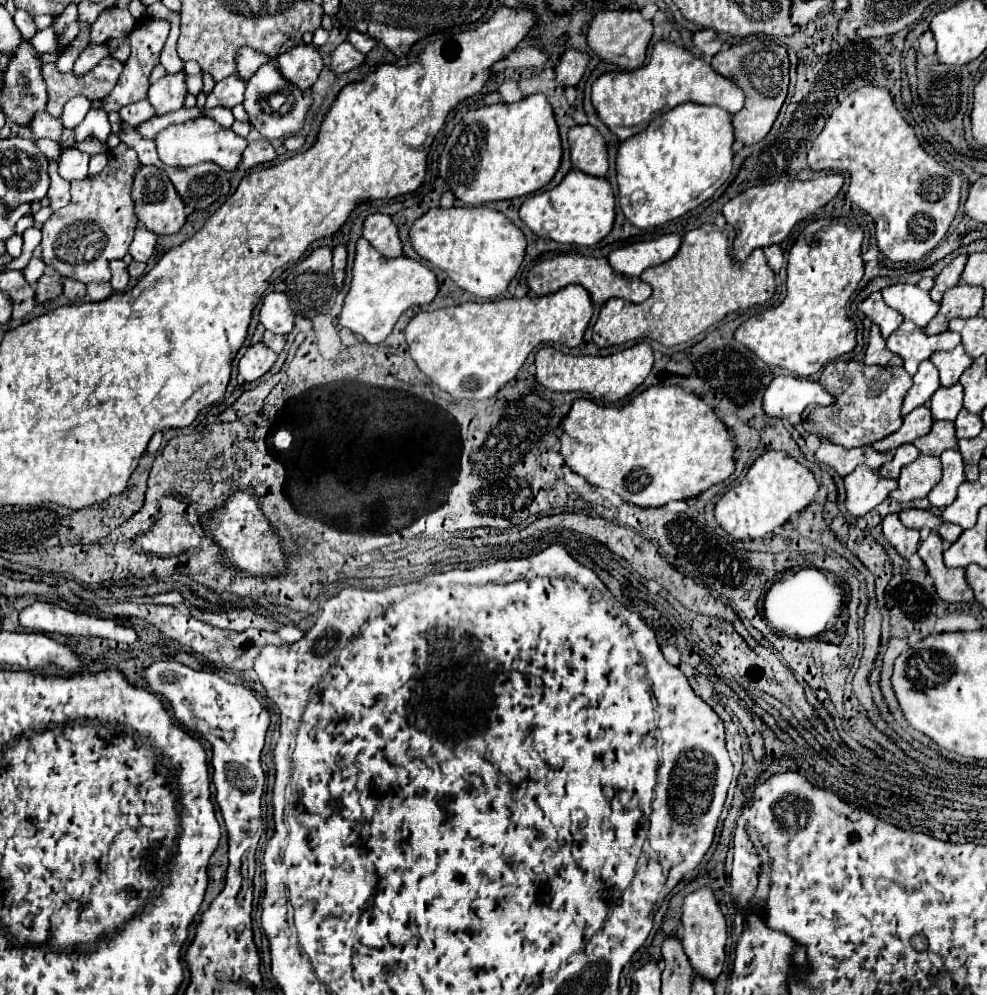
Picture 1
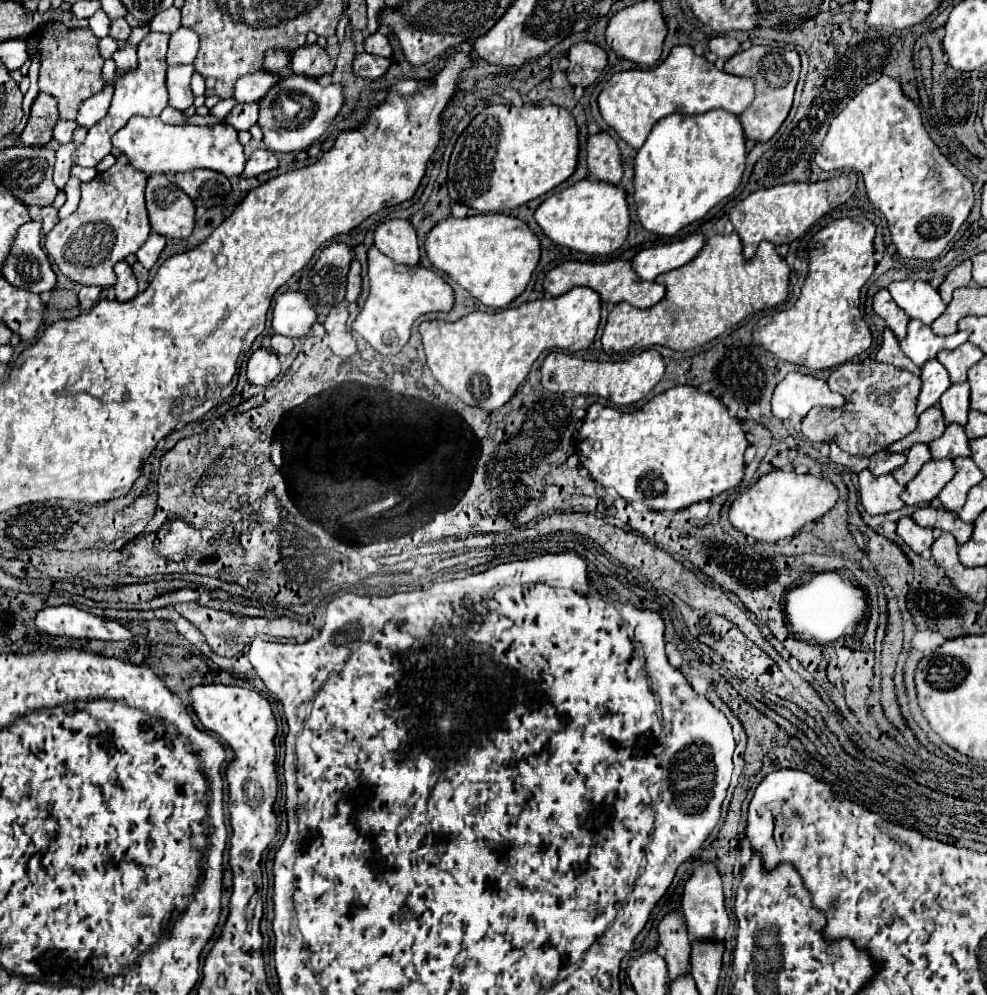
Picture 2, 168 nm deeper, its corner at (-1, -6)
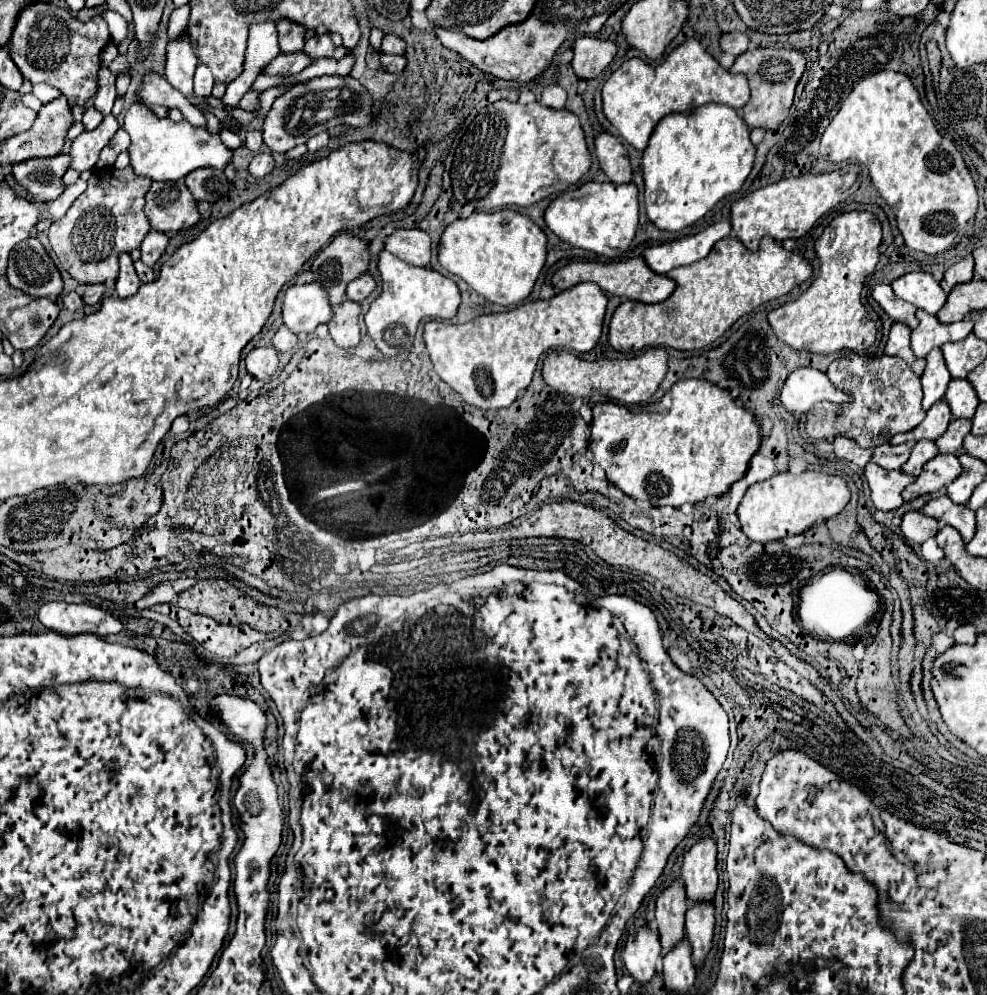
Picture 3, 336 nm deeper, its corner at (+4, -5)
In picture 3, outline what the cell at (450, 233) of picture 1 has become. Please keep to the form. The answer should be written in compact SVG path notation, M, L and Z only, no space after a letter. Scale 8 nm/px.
M511 209L473 213L467 219L449 223L437 247L437 259L443 269L461 277L475 293L503 307L517 305L531 293L535 279L545 265L545 255L545 233L529 217Z

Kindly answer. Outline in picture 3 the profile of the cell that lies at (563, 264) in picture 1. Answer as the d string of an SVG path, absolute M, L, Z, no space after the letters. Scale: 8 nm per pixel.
M633 257L633 259L617 261L617 263L595 263L595 261L585 261L583 263L583 261L575 261L575 263L569 263L569 265L561 267L559 271L555 271L555 275L551 279L551 285L555 287L555 291L565 291L565 289L569 289L577 283L583 283L583 281L597 283L605 293L617 295L623 301L631 299L631 301L639 301L639 303L665 301L675 289L675 283L665 275L653 273L647 267L647 263L643 261L643 257Z

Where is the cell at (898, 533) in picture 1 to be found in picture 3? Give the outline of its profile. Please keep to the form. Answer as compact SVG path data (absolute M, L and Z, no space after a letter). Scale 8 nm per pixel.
M909 511L903 515L901 533L911 543L925 543L929 537L937 535L937 521L933 517L925 517L921 511Z

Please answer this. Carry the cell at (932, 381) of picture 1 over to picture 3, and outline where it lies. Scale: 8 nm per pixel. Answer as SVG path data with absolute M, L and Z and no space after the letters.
M933 349L927 357L925 357L927 365L925 371L921 375L921 383L923 383L923 409L927 411L935 401L939 401L945 395L947 383L951 381L951 375L945 367L941 349Z

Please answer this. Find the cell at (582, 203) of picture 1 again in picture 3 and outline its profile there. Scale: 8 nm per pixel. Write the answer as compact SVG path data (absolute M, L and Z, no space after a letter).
M585 183L575 189L571 195L559 195L545 209L547 227L565 243L587 249L603 257L615 257L625 251L633 241L637 223L639 223L639 203L637 187L633 183Z

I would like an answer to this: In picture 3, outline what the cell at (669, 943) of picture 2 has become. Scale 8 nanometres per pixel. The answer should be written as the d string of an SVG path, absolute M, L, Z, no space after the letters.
M675 881L659 895L655 909L657 931L665 953L669 949L675 949L677 943L685 939L685 913L687 913L685 889L681 881Z

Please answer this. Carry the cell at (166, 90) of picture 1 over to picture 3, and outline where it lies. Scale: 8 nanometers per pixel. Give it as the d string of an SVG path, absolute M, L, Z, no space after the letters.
M189 37L173 41L167 45L167 61L165 61L165 77L167 81L179 89L185 97L193 93L193 73L198 66Z

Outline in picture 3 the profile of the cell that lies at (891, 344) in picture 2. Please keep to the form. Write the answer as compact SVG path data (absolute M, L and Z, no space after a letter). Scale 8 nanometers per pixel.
M893 323L883 353L885 355L893 355L893 357L901 357L915 373L921 373L921 365L925 365L925 363L921 363L913 355L911 347L909 347L909 333L911 333L911 329L905 327L903 323Z

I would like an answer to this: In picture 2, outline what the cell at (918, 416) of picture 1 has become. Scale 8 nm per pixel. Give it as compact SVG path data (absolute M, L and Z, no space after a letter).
M932 406L926 412L922 412L918 428L914 432L910 432L908 436L904 436L902 440L894 442L888 450L890 452L906 452L918 442L926 442L928 444L928 442L936 440L938 436L944 434L944 430L946 430L946 420L944 420L942 410L938 406Z

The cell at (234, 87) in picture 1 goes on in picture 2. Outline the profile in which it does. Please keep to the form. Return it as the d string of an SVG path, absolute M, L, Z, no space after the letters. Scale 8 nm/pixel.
M258 70L254 74L246 74L246 78L240 78L236 82L234 98L240 104L262 100L280 82L280 78L282 78L282 74L272 74L268 70Z

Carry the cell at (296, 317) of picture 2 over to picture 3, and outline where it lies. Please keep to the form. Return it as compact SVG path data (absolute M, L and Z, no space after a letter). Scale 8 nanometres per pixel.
M319 283L291 285L283 295L281 319L293 333L313 333L317 325L333 317L327 291Z

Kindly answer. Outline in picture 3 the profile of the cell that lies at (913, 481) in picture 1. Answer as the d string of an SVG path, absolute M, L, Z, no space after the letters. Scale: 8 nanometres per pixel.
M937 455L923 465L923 473L915 479L913 485L903 489L903 499L913 501L919 495L935 493L941 487L947 487L961 473L961 465L953 455Z

